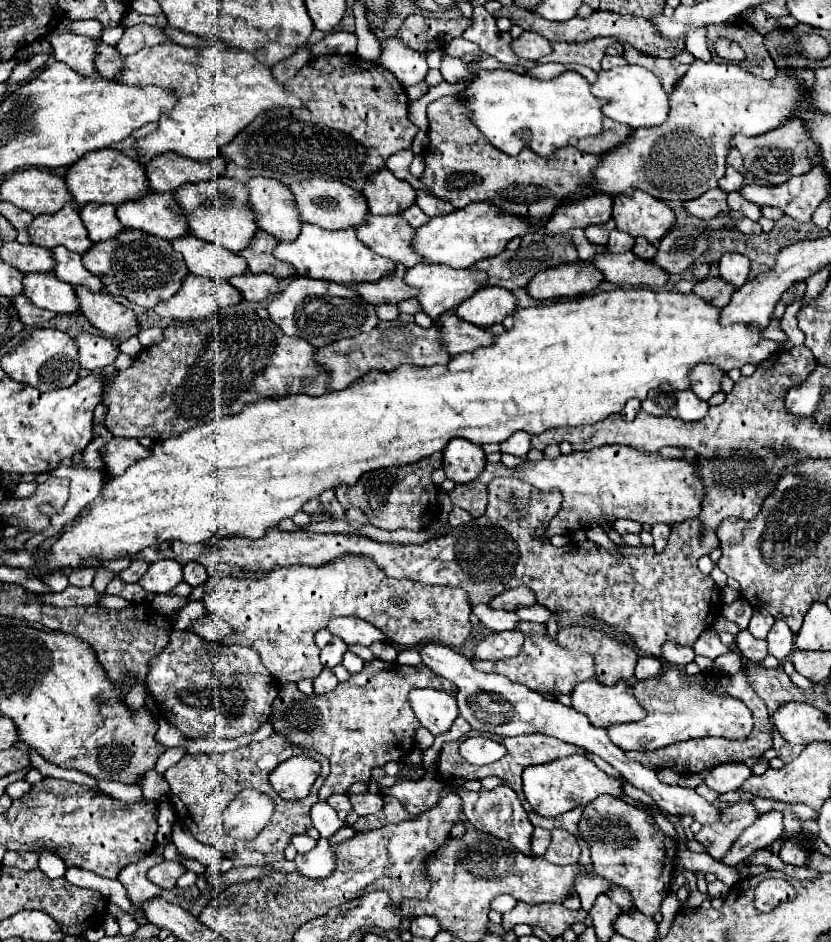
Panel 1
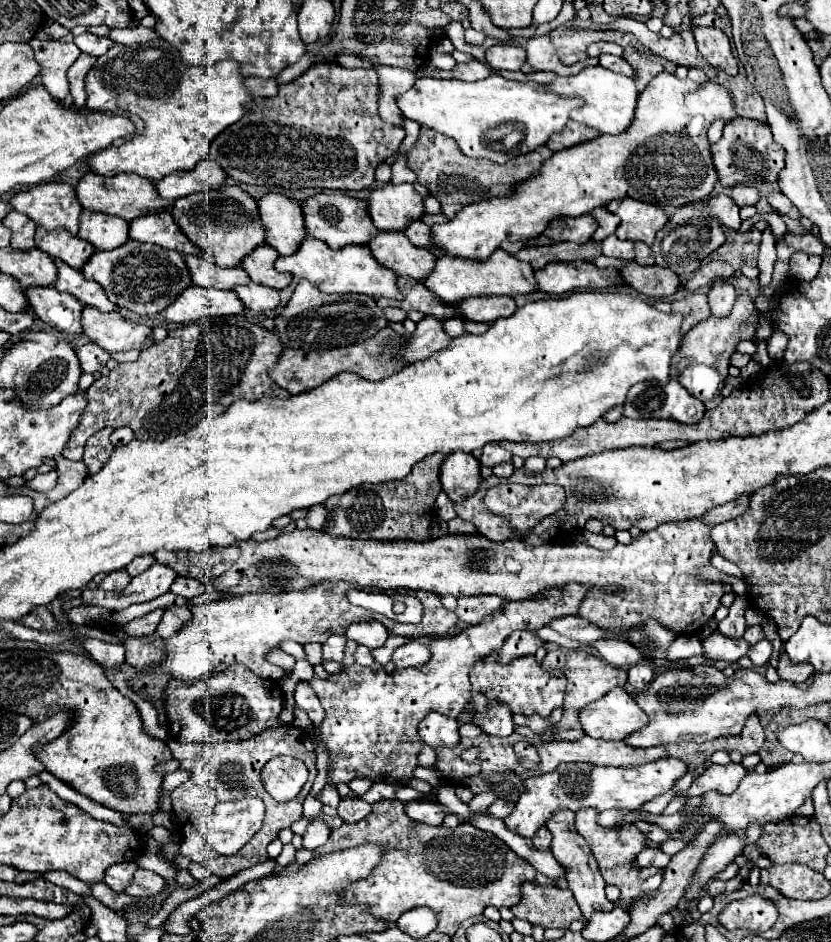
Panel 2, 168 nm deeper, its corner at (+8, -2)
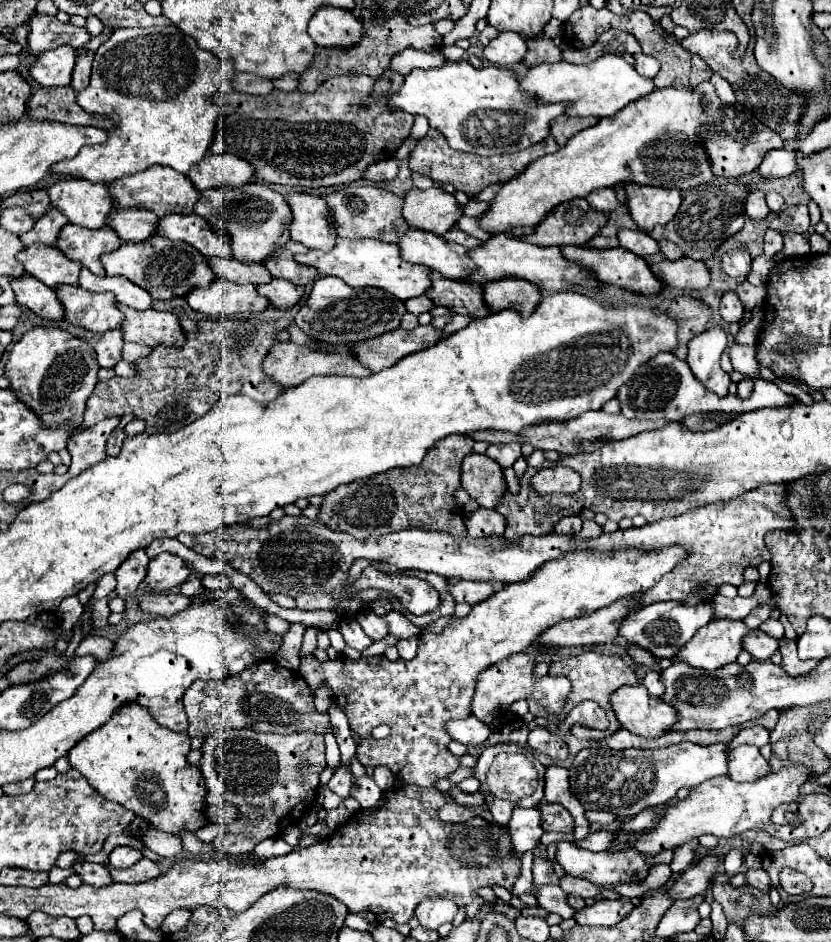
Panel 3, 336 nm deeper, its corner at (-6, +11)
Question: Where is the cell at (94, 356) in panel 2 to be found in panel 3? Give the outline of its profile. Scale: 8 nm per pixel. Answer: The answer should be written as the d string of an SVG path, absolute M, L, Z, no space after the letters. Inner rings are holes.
M108 330L106 334L102 334L98 344L94 346L98 364L102 368L114 368L122 360L122 346L122 330Z

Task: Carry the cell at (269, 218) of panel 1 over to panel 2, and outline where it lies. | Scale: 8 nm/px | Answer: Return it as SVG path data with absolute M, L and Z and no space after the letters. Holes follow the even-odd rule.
M266 193L258 201L258 211L266 229L266 243L280 255L298 251L302 239L306 237L300 203L280 193Z

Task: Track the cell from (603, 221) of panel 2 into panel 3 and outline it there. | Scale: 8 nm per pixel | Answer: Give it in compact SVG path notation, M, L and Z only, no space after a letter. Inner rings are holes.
M600 188L600 190L594 190L592 194L586 196L586 200L600 212L612 212L616 210L616 206L620 206L616 202L616 194L612 188Z

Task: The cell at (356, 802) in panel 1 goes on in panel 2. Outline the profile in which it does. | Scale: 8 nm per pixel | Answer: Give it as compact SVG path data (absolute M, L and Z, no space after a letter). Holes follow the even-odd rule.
M342 799L338 805L338 817L342 817L346 823L356 823L370 815L372 805L362 799Z

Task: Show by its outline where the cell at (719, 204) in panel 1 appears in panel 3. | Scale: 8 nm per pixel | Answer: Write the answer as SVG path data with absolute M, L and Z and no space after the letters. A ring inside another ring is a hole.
M760 190L750 192L748 202L746 202L746 212L754 220L760 220L760 218L770 214L770 208L766 206L766 200L764 200L764 192L760 192Z

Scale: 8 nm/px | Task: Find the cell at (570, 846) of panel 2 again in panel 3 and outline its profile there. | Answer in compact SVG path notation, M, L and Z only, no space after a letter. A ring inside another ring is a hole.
M548 766L546 768L544 798L546 798L546 802L562 804L572 814L572 818L576 822L576 828L574 828L576 840L588 836L588 820L584 816L584 808L580 806L580 802L570 792L570 780L568 780L568 770L566 768L558 768L558 766Z

